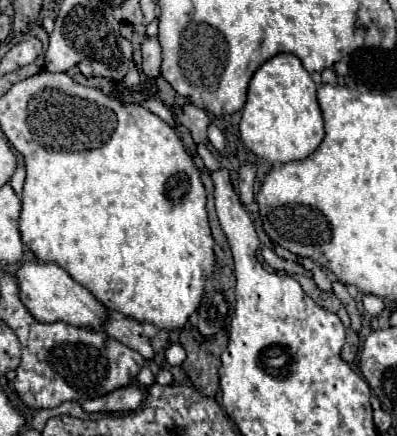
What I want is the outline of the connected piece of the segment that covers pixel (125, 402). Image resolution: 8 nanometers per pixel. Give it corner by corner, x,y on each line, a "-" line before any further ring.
129,385
103,397
87,399
81,407
87,413
119,413
119,411
135,411
139,405
141,405
141,391
137,385

